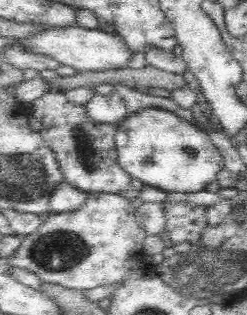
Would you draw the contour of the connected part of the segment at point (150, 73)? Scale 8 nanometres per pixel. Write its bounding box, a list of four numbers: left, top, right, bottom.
[50,66,190,91]

